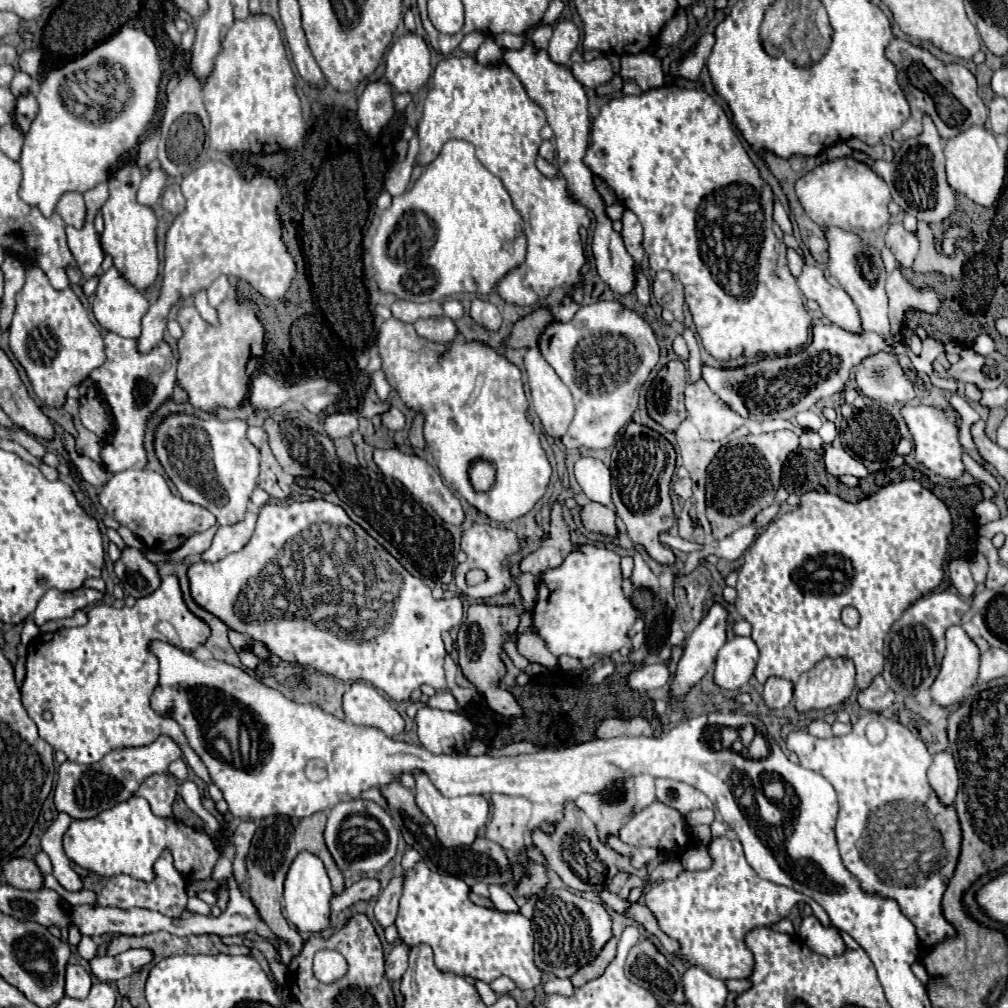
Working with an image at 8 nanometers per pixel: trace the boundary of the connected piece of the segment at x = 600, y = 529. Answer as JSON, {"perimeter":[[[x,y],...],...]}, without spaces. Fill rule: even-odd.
{"perimeter":[[[590,501],[588,505],[582,507],[580,511],[580,517],[582,517],[582,523],[588,531],[594,531],[594,533],[604,533],[604,535],[616,535],[616,515],[600,505],[600,503],[594,503]]]}

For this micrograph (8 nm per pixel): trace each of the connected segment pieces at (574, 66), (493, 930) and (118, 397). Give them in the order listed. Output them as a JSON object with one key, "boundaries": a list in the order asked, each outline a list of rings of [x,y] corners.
{"boundaries":[[[[600,55],[594,61],[588,63],[570,63],[572,75],[586,87],[586,89],[594,89],[602,83],[608,83],[614,77],[612,71],[612,61],[608,55]]],[[[416,863],[414,869],[406,873],[400,911],[396,917],[400,939],[408,945],[428,943],[434,951],[436,965],[456,975],[470,975],[472,979],[482,979],[486,983],[492,983],[496,977],[508,975],[516,981],[518,989],[534,989],[540,983],[540,971],[534,965],[534,935],[530,921],[522,913],[502,913],[478,907],[468,899],[468,891],[470,887],[458,877],[444,877],[440,873],[432,873],[424,863]]],[[[106,333],[104,337],[106,361],[104,365],[90,373],[92,381],[100,389],[100,395],[108,403],[112,417],[116,419],[114,435],[106,439],[106,445],[102,449],[102,461],[106,471],[110,473],[118,473],[130,467],[142,469],[146,465],[146,453],[142,447],[146,417],[172,395],[176,381],[178,359],[174,357],[172,347],[166,341],[160,341],[156,349],[140,353],[136,341],[138,339],[126,339],[116,333]]]]}

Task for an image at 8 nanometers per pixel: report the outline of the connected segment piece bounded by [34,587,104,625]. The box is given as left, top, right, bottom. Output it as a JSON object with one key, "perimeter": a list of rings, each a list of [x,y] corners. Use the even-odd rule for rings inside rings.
{"perimeter":[[[80,587],[76,591],[58,591],[50,589],[38,603],[34,611],[34,621],[36,625],[44,625],[46,621],[52,619],[62,619],[62,617],[72,617],[74,611],[84,609],[88,605],[94,605],[96,601],[102,601],[104,593],[88,587]]]}

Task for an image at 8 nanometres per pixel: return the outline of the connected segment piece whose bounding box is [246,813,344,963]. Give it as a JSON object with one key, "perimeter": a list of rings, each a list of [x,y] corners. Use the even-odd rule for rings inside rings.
{"perimeter":[[[314,813],[312,817],[296,819],[296,817],[264,817],[256,823],[256,833],[252,837],[252,845],[246,857],[246,869],[248,869],[248,885],[250,885],[250,899],[256,905],[260,917],[264,923],[276,933],[278,937],[278,953],[282,957],[282,963],[292,961],[302,951],[304,939],[298,935],[296,929],[288,925],[288,921],[280,913],[282,903],[282,883],[286,877],[286,871],[292,863],[292,859],[300,851],[310,851],[318,855],[328,871],[328,877],[332,881],[334,893],[340,893],[344,889],[344,875],[340,873],[338,865],[332,861],[332,855],[328,853],[328,847],[324,843],[324,825],[326,825],[326,813]]]}

